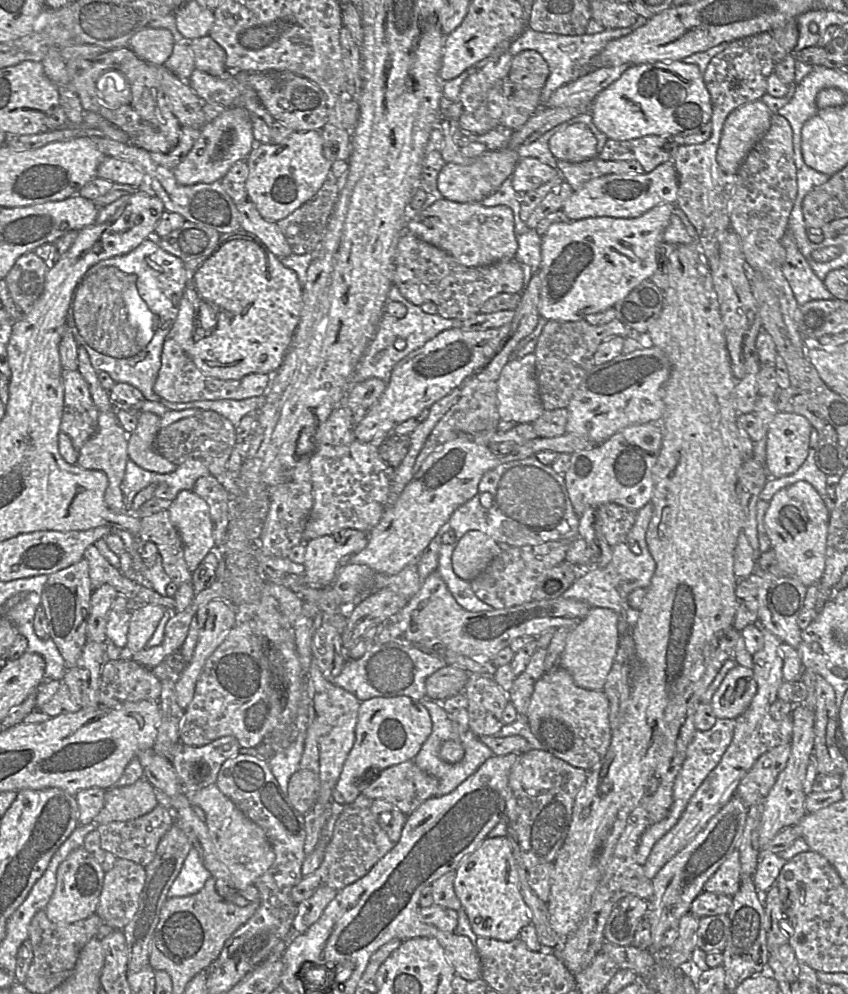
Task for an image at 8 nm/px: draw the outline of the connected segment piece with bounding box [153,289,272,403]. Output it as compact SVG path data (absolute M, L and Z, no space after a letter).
M187 289L181 298L176 320L165 337L161 367L154 383L154 392L162 399L174 403L203 400L242 400L253 396L264 396L271 383L272 374L251 373L237 380L222 380L204 374L186 352L186 341L193 327L194 308Z

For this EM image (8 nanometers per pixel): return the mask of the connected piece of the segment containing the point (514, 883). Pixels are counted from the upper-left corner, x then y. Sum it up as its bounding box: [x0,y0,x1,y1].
[454,836,532,941]

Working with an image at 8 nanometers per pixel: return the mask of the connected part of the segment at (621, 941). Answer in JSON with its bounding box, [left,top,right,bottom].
[604,894,649,946]

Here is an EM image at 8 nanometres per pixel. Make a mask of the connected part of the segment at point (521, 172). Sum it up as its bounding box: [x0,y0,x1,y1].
[511,158,559,194]

